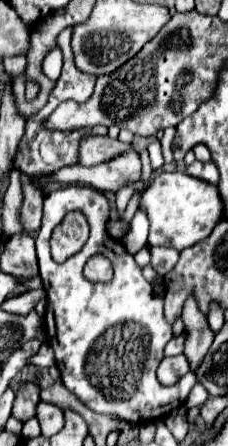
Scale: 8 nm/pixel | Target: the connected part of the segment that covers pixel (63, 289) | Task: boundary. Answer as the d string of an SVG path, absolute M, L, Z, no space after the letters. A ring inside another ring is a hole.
M85 185L55 187L45 197L43 225L41 225L37 235L38 268L41 279L43 279L43 287L47 291L47 301L49 301L47 315L45 315L45 331L47 331L49 343L55 351L57 367L61 371L61 381L65 383L65 387L69 391L73 391L95 413L115 415L127 423L137 425L139 421L161 419L171 409L185 403L187 395L193 389L193 385L197 383L197 379L195 374L190 371L179 379L179 383L173 387L165 387L157 381L155 369L163 359L165 343L173 337L171 327L167 325L167 321L163 317L163 299L153 295L151 283L143 277L141 267L135 263L133 255L127 253L123 243L109 237L107 225L105 225L107 219L109 219L107 199L91 187L85 187ZM71 211L81 211L87 217L91 233L89 233L89 239L79 253L69 257L65 263L55 263L51 257L51 247L49 247L51 229L55 229L59 225L59 221L63 219L63 213L71 213ZM93 255L105 255L111 261L111 265L115 269L115 275L111 281L93 283L93 281L85 279L81 269L77 271L77 265L85 265L85 257L93 257Z

